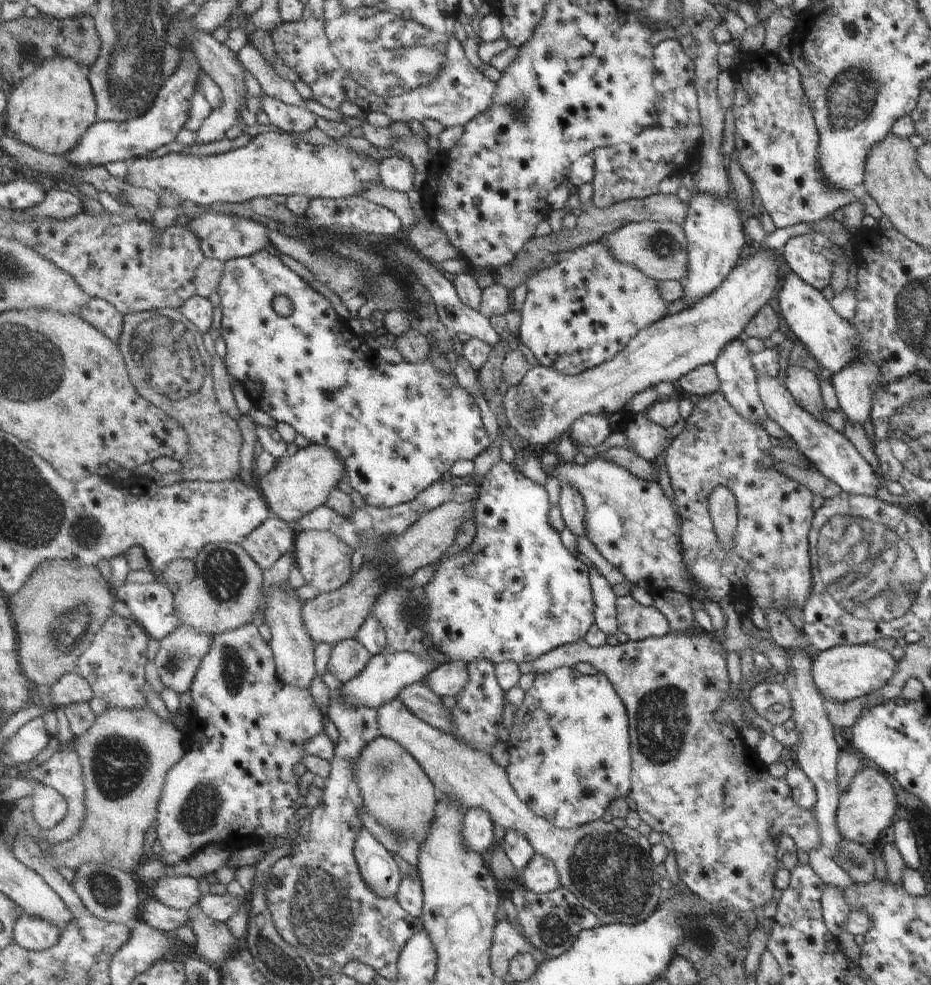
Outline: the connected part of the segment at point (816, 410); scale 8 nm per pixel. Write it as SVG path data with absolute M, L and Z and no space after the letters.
M788 364L782 385L789 391L794 401L817 422L822 422L821 412L824 406L819 394L818 374L805 368Z

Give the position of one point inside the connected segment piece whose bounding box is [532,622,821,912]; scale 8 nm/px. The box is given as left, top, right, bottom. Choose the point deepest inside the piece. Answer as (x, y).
(725, 818)

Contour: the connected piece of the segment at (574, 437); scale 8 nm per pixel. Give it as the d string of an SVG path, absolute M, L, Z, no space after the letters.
M585 414L579 418L569 432L569 437L577 447L601 446L609 434L613 433L607 417Z

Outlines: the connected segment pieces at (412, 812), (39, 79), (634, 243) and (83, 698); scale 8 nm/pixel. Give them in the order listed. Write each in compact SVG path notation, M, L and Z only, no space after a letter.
M387 737L375 738L369 742L369 746L361 752L361 758L355 764L357 772L357 786L361 790L359 803L377 822L381 822L385 828L389 828L397 838L403 838L399 842L398 854L403 857L411 866L418 866L420 861L421 846L427 840L429 830L432 828L433 820L436 818L437 794L436 784L429 778L427 772L417 759L404 746L395 740Z
M55 56L41 64L37 72L33 72L29 78L25 78L21 84L11 89L8 95L8 109L5 112L5 122L10 133L17 135L17 140L23 144L37 148L41 152L53 156L65 156L71 150L77 148L85 132L96 125L100 120L97 114L96 95L89 82L86 70L79 66L79 63L73 58L65 56Z
M643 221L627 224L617 232L606 234L603 242L609 242L613 254L621 260L640 267L649 278L657 281L685 282L689 278L689 240L684 227L677 222Z
M75 671L61 677L57 684L52 685L50 696L52 707L66 707L71 704L91 702L95 696L95 690L79 672Z

